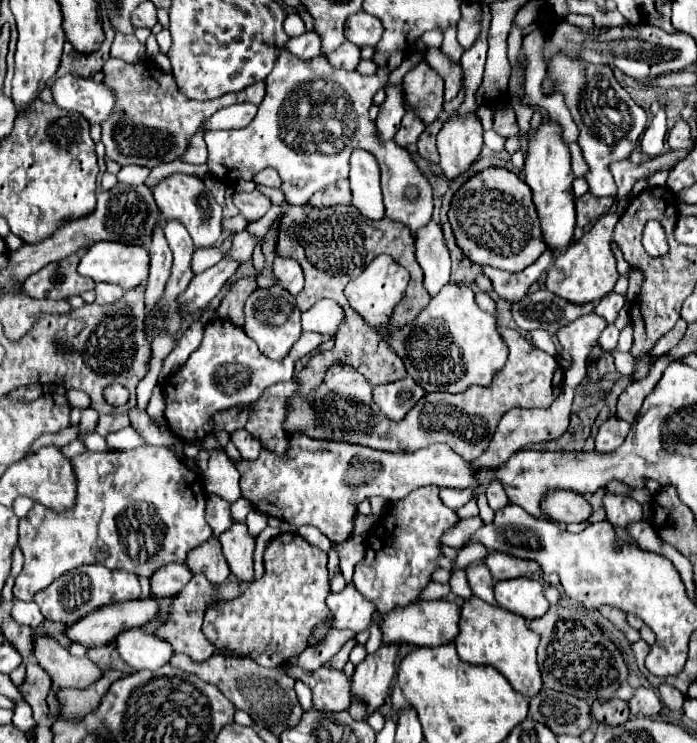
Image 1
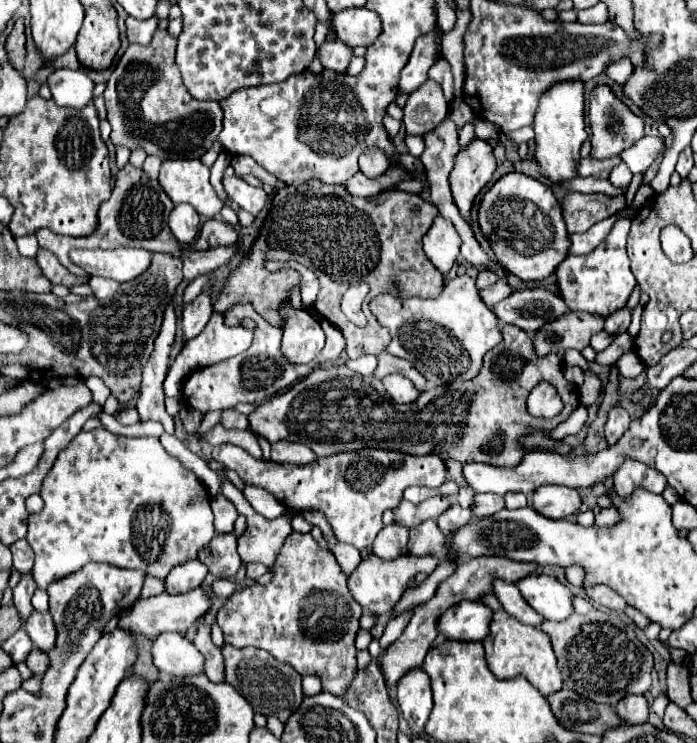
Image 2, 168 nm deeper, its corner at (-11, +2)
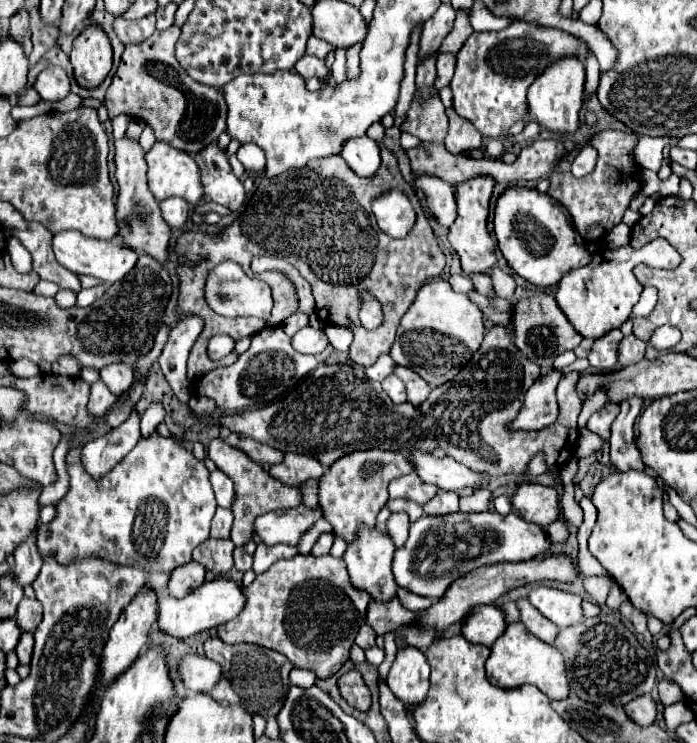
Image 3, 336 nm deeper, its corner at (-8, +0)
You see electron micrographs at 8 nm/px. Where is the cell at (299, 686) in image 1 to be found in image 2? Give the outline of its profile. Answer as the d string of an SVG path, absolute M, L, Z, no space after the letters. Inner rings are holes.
M304 676L302 678L302 690L304 694L318 694L322 688L320 688L320 678L316 676Z

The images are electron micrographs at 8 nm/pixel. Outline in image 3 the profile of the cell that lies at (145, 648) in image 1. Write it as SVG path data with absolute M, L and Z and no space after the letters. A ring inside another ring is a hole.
M199 654L183 656L183 660L177 664L175 670L189 694L211 692L211 688L217 684L217 680L221 676L219 664L205 656L199 656Z

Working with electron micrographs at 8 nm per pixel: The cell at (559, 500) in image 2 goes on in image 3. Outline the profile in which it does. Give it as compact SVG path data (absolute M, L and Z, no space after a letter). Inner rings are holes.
M523 484L511 496L511 504L519 512L519 516L543 528L555 522L561 514L557 490L551 486L543 486L543 484Z

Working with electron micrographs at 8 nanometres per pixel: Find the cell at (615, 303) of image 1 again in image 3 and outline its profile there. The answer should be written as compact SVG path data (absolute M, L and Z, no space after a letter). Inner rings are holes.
M619 328L597 338L591 348L591 354L589 354L591 366L597 370L613 370L617 366L617 346L619 346L621 338L623 338L623 334Z

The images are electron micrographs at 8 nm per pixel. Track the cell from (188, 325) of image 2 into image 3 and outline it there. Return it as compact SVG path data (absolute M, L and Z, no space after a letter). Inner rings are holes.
M187 316L185 320L179 320L173 326L169 340L159 356L161 370L181 404L189 404L189 398L191 398L191 382L185 376L187 358L203 326L205 322L201 320L201 316Z

